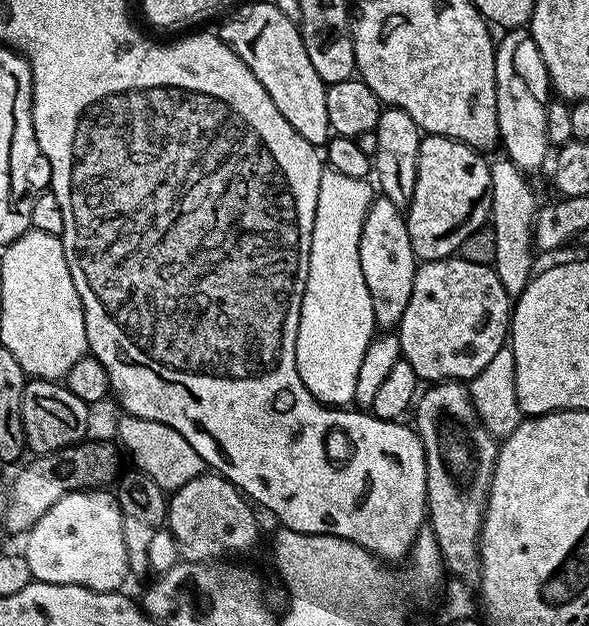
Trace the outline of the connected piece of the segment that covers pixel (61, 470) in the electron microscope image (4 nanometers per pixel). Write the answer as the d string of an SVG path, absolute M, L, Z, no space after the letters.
M88 443L71 444L69 448L57 452L37 455L13 478L12 492L7 493L8 505L2 514L2 520L10 531L27 533L29 528L36 525L38 518L42 518L42 514L46 514L46 510L58 502L58 498L71 492L107 485L104 483L112 475L117 475L115 450L108 444Z

